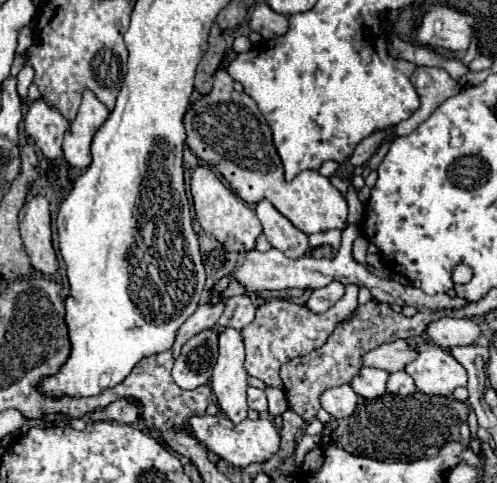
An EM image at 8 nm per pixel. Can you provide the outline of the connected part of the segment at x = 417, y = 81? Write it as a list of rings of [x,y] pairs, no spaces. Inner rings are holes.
[[[416,67],[412,73],[412,85],[420,97],[420,107],[414,111],[414,115],[406,121],[400,121],[396,125],[396,135],[410,135],[420,123],[424,123],[436,107],[440,107],[448,97],[454,97],[460,93],[460,83],[452,79],[442,67]]]

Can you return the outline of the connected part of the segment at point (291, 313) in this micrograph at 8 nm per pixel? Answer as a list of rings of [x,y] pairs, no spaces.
[[[352,283],[346,285],[346,293],[342,299],[342,315],[328,315],[328,313],[312,315],[312,311],[308,311],[302,305],[282,301],[282,299],[268,299],[268,303],[256,309],[256,319],[242,331],[244,345],[246,345],[244,365],[246,365],[248,375],[262,379],[268,387],[282,389],[282,381],[278,375],[280,365],[284,365],[288,359],[306,355],[314,351],[316,347],[322,347],[328,335],[334,331],[336,323],[340,323],[344,315],[352,315],[352,311],[356,309],[358,289],[360,289],[358,285],[352,285]]]

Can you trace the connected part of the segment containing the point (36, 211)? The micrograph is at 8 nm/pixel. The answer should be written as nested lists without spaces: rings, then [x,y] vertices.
[[[32,197],[20,211],[20,233],[32,267],[44,275],[58,271],[56,251],[52,247],[50,205],[46,197]]]

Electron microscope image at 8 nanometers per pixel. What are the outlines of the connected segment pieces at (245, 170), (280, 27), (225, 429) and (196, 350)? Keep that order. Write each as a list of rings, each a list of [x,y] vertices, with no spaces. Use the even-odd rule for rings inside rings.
[[[218,69],[212,91],[190,105],[184,115],[186,147],[210,167],[214,165],[242,201],[256,205],[262,199],[268,199],[306,235],[328,229],[344,229],[348,221],[348,205],[340,191],[318,171],[302,171],[294,181],[286,181],[282,161],[274,149],[272,129],[268,127],[256,101],[246,93],[238,93],[232,83],[234,81],[228,71]]]
[[[266,3],[256,5],[252,11],[252,19],[250,19],[250,27],[260,33],[264,39],[274,39],[280,35],[286,35],[288,31],[288,17],[272,11]]]
[[[222,413],[214,415],[214,417],[202,415],[202,417],[190,419],[190,429],[200,439],[200,443],[204,443],[208,447],[208,451],[216,453],[216,457],[226,459],[228,463],[232,463],[236,467],[248,467],[252,463],[264,463],[272,455],[276,455],[280,449],[280,429],[276,429],[276,425],[266,417],[260,417],[256,421],[244,419],[242,423],[234,425]]]
[[[204,329],[196,337],[188,339],[180,357],[174,361],[172,377],[182,389],[196,389],[206,385],[212,377],[212,367],[218,355],[218,333]]]

